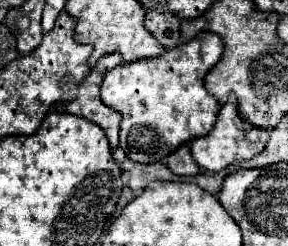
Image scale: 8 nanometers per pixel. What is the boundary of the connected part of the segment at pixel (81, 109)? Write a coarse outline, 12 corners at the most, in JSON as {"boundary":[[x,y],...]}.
{"boundary":[[109,53],[81,81],[77,99],[55,109],[101,125],[111,149],[119,145],[121,117],[103,105],[101,81],[123,57]]}

